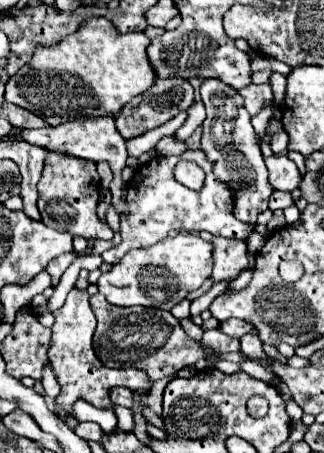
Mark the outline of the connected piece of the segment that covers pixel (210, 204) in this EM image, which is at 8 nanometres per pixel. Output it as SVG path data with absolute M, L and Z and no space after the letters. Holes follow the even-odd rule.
M185 151L183 159L195 161L205 173L205 183L199 191L187 189L185 185L179 185L173 179L173 167L181 157L155 157L147 163L143 163L133 179L127 185L127 205L129 205L129 215L121 219L121 247L111 249L103 253L105 263L117 263L129 249L139 249L139 247L151 247L165 239L171 231L209 231L211 235L219 237L231 237L231 239L247 239L253 231L255 225L249 227L249 223L241 223L233 215L233 195L227 185L215 179L213 175L213 163L205 157L203 151ZM153 191L157 195L163 195L163 199L153 197Z

